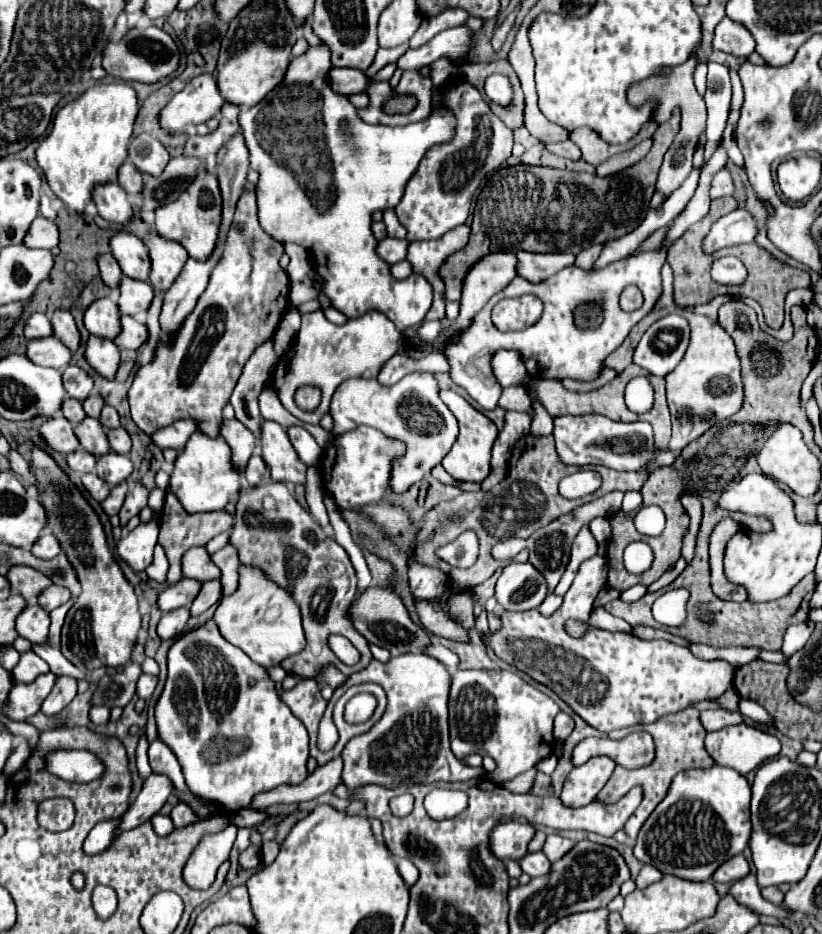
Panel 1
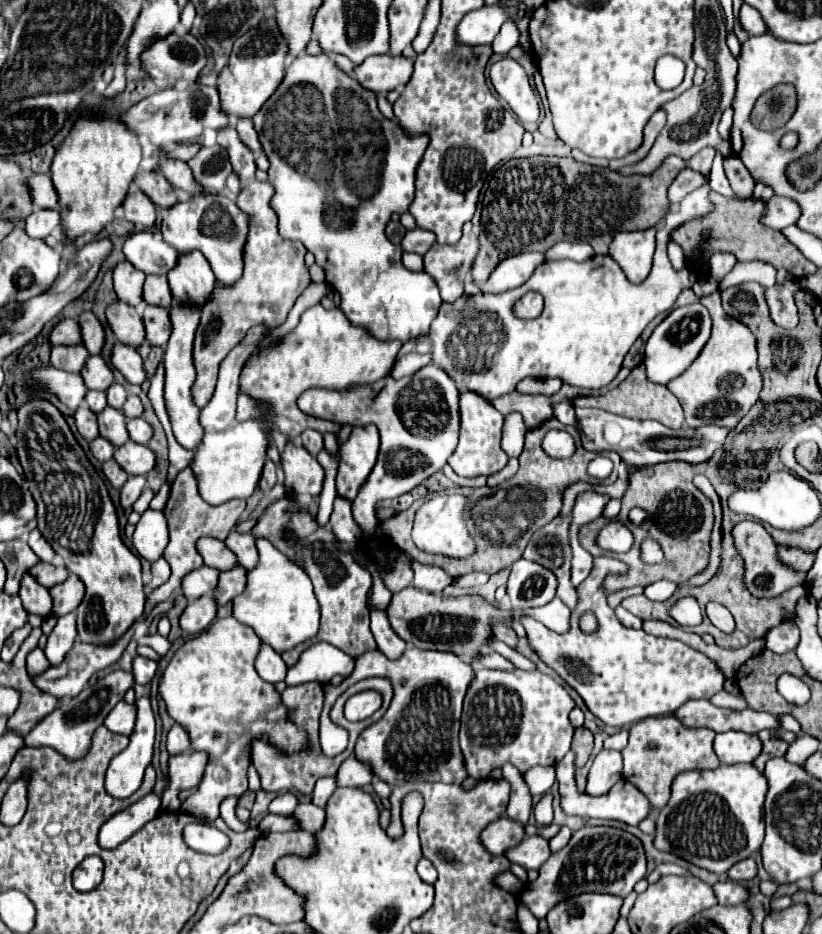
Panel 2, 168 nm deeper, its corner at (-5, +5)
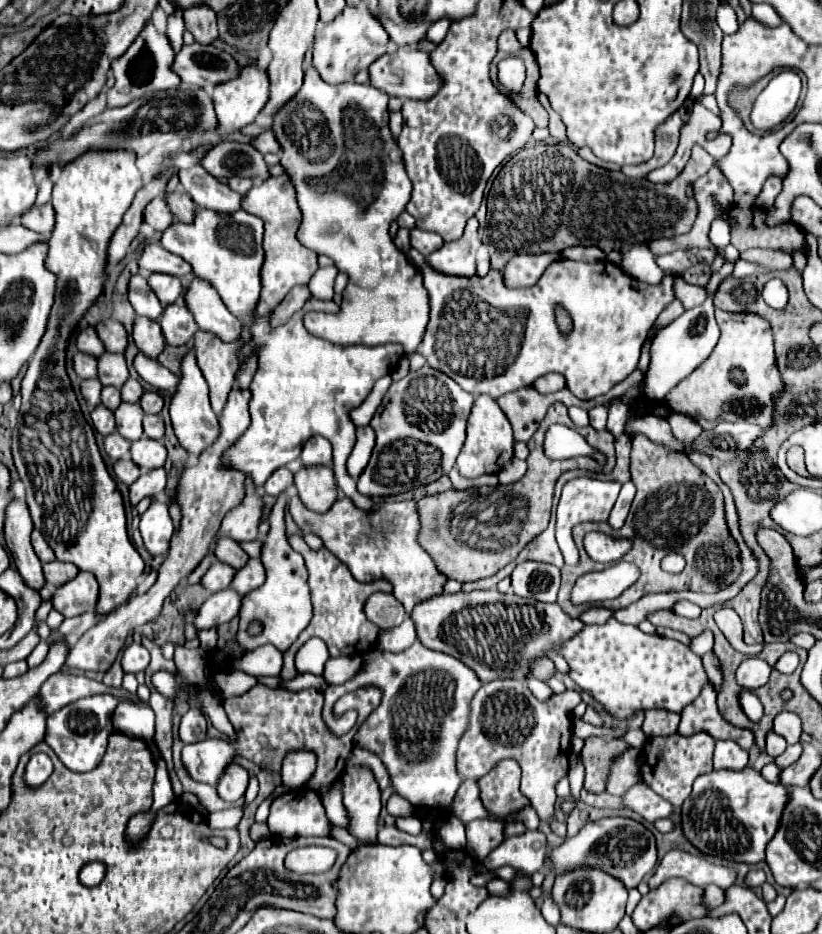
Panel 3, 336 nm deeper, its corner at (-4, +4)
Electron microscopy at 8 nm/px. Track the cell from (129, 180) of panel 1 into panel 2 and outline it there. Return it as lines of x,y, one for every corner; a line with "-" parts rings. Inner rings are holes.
147,170
147,172
139,172
135,176
135,184
151,198
151,202
155,202
161,208
169,208
175,204
175,194
171,184
165,180
163,174
159,174
157,170

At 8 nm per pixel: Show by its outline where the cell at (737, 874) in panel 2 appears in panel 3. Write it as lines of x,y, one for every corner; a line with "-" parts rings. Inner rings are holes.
752,869
752,871
746,875
746,879
744,879
744,883
746,883
748,887
760,887
764,881
766,881
766,875
764,875
762,869

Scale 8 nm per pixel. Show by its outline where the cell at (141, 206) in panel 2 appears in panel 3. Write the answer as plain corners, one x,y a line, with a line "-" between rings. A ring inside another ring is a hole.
156,197
144,211
144,221
148,225
152,225
156,231
164,231
166,227
170,227
170,223
174,223
174,215
166,203
164,197

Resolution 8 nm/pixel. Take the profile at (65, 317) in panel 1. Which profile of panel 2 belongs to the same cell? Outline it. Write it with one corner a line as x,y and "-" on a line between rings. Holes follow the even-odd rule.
83,312
79,318
79,326
81,326
83,346
89,350
89,354
99,354
105,336
101,322
93,316
93,312

